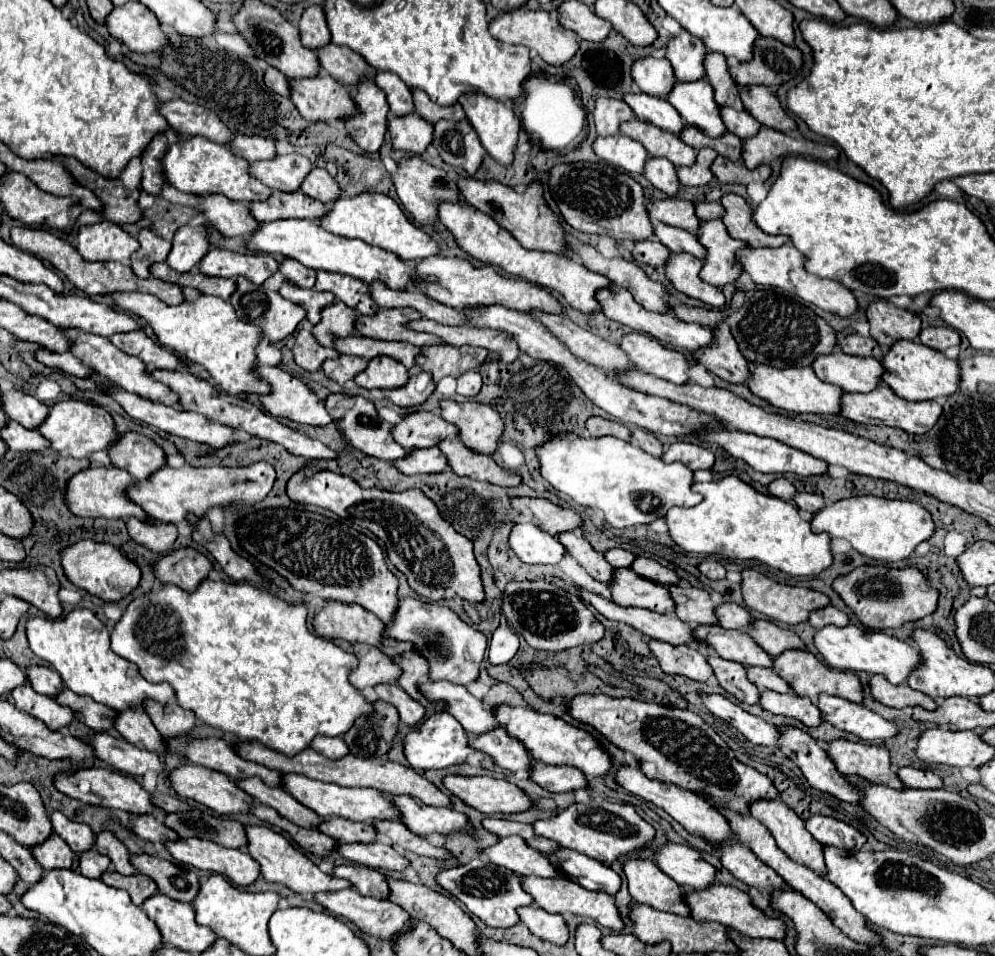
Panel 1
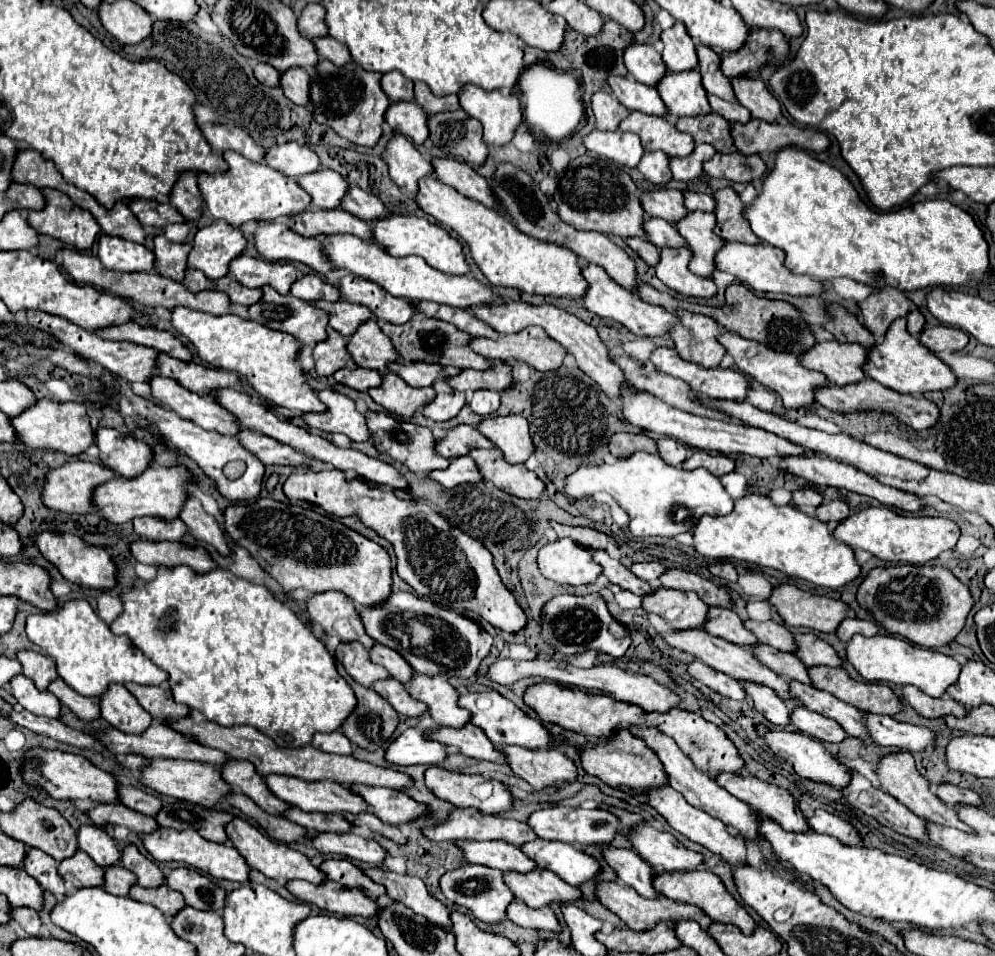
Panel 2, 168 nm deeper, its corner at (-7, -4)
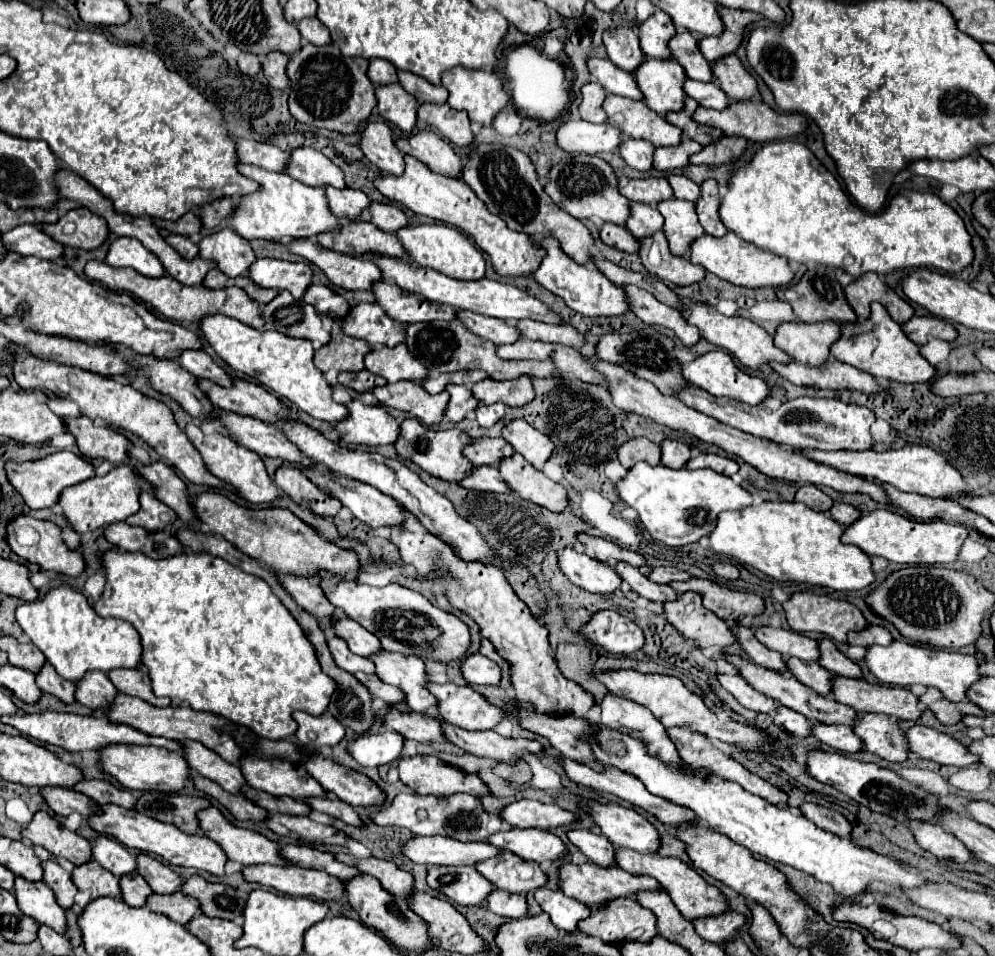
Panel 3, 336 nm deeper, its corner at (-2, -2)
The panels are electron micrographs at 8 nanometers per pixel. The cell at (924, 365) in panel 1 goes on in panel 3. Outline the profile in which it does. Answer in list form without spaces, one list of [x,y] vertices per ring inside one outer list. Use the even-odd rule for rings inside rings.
[[[872,303],[872,313],[870,319],[864,323],[854,323],[854,325],[844,325],[842,327],[842,339],[832,345],[832,355],[846,363],[852,365],[860,371],[870,373],[876,379],[882,381],[898,381],[898,383],[928,383],[936,375],[936,367],[930,365],[916,343],[912,343],[902,327],[892,321],[888,311],[880,303]]]

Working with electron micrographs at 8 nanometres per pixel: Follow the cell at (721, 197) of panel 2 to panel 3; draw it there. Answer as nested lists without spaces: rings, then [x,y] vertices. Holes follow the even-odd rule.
[[[708,179],[702,183],[702,197],[696,201],[696,213],[700,219],[700,225],[708,235],[724,237],[728,233],[726,225],[720,221],[718,209],[720,209],[720,195],[718,195],[718,183],[714,179]]]

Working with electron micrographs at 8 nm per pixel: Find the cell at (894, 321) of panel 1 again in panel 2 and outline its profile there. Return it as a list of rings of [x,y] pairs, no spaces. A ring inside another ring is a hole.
[[[883,287],[877,293],[871,293],[867,299],[859,301],[859,309],[863,325],[873,333],[875,339],[883,339],[889,323],[893,323],[897,317],[907,319],[907,331],[913,337],[917,337],[925,327],[925,317],[917,305],[895,287]]]

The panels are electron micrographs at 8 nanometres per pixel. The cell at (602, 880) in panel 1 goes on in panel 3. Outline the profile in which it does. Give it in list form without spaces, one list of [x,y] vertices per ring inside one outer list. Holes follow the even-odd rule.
[[[514,827],[510,831],[496,833],[488,841],[504,851],[516,853],[518,857],[522,857],[526,861],[536,861],[536,863],[564,861],[568,855],[568,849],[560,841],[560,837],[556,837],[550,831],[540,831],[540,829]]]

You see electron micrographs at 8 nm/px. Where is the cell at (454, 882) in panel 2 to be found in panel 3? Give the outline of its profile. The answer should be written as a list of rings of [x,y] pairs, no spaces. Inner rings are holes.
[[[428,867],[428,885],[466,907],[484,907],[494,889],[476,867]]]

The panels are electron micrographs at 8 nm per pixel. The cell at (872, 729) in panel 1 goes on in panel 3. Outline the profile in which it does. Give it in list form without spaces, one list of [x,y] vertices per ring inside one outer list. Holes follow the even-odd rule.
[[[914,725],[904,731],[904,741],[908,745],[908,751],[922,757],[936,761],[940,765],[956,765],[964,767],[974,761],[978,761],[972,753],[966,751],[962,743],[956,739],[924,725]]]

